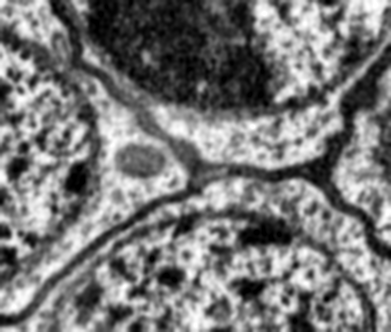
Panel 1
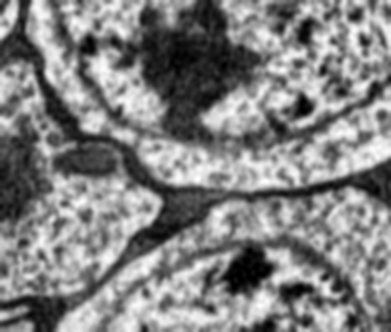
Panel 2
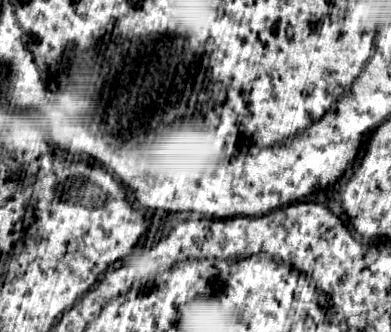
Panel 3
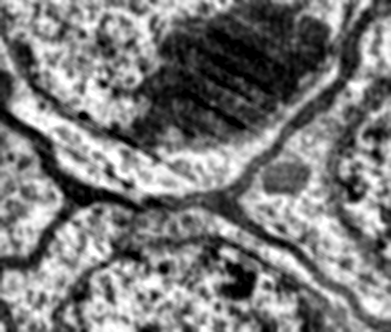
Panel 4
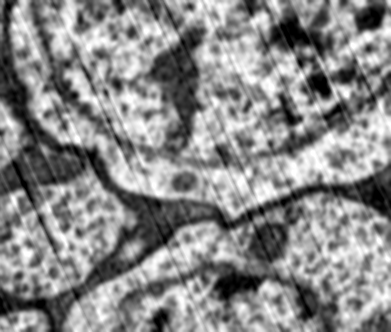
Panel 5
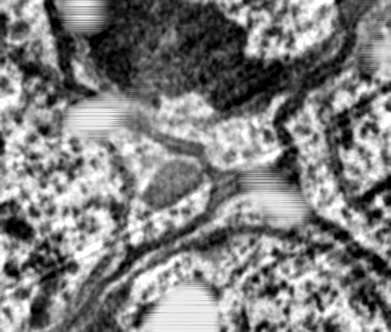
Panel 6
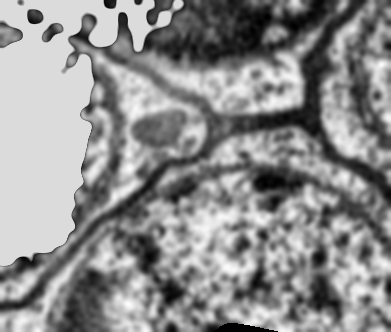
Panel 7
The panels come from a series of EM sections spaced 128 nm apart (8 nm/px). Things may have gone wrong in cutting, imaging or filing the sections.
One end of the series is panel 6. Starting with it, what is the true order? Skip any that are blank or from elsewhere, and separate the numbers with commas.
6, 7, 1, 4, 3, 2, 5

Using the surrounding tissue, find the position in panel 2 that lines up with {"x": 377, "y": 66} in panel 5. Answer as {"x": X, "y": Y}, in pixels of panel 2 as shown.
{"x": 385, "y": 56}

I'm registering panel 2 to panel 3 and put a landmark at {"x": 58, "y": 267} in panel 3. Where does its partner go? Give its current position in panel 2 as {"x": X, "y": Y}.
{"x": 91, "y": 239}

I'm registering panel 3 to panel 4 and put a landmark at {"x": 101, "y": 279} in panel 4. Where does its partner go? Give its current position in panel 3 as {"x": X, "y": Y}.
{"x": 301, "y": 280}

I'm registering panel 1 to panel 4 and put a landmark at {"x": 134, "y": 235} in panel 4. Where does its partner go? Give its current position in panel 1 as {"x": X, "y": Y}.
{"x": 272, "y": 215}

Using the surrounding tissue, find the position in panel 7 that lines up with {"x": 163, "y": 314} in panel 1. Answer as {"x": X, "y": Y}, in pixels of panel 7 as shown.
{"x": 180, "y": 279}

